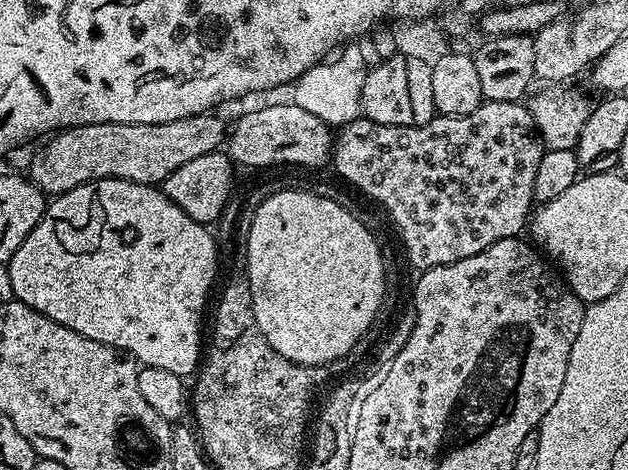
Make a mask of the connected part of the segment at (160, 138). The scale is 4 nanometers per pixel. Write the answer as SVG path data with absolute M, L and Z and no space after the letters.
M209 112L159 125L78 125L74 129L63 129L53 134L47 140L50 142L31 159L29 180L47 195L67 193L89 181L99 181L109 177L155 187L161 186L162 182L168 179L168 175L176 171L176 167L184 167L184 163L192 159L200 159L200 155L213 153L221 146L218 145L221 141L223 144L228 133L228 125L214 116L213 112Z

